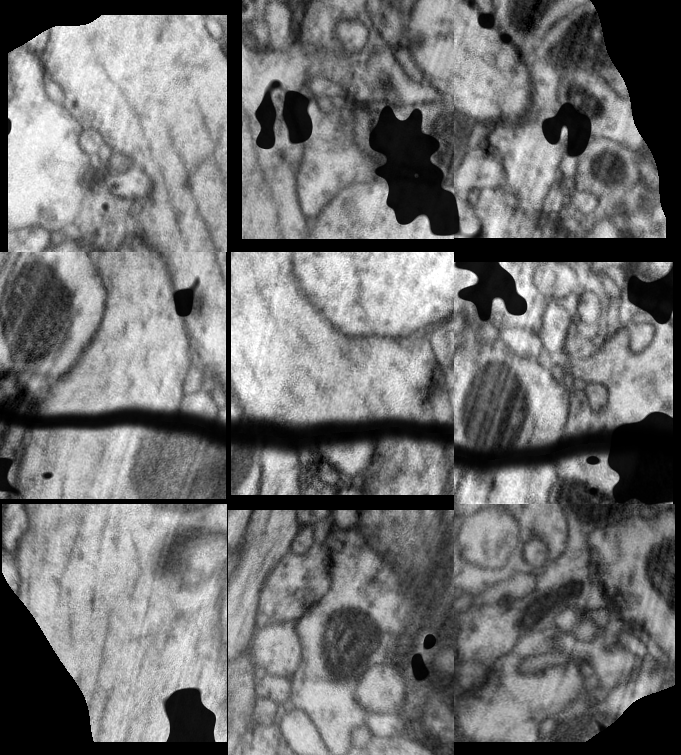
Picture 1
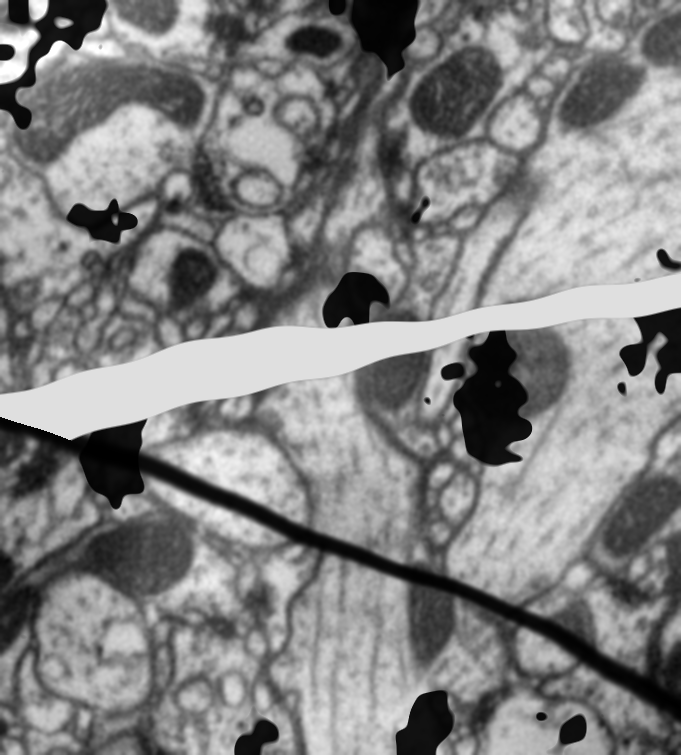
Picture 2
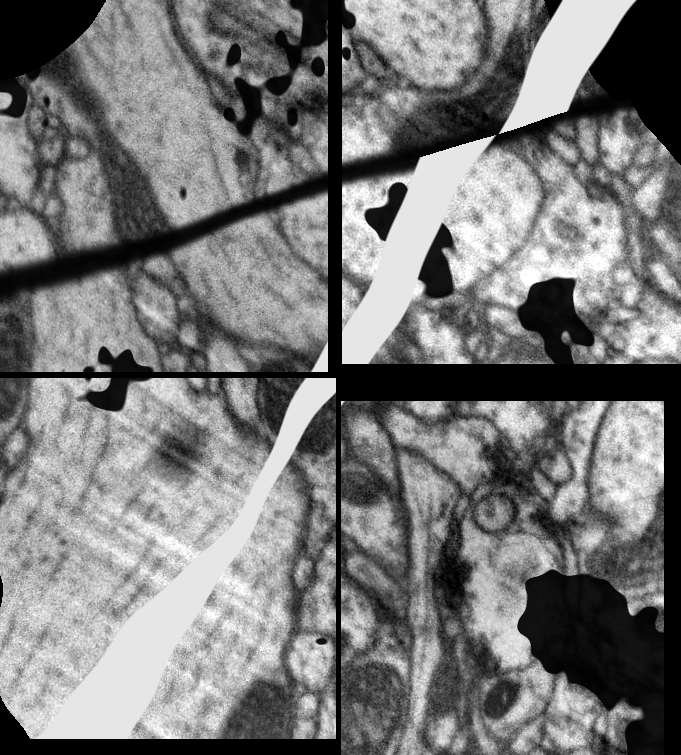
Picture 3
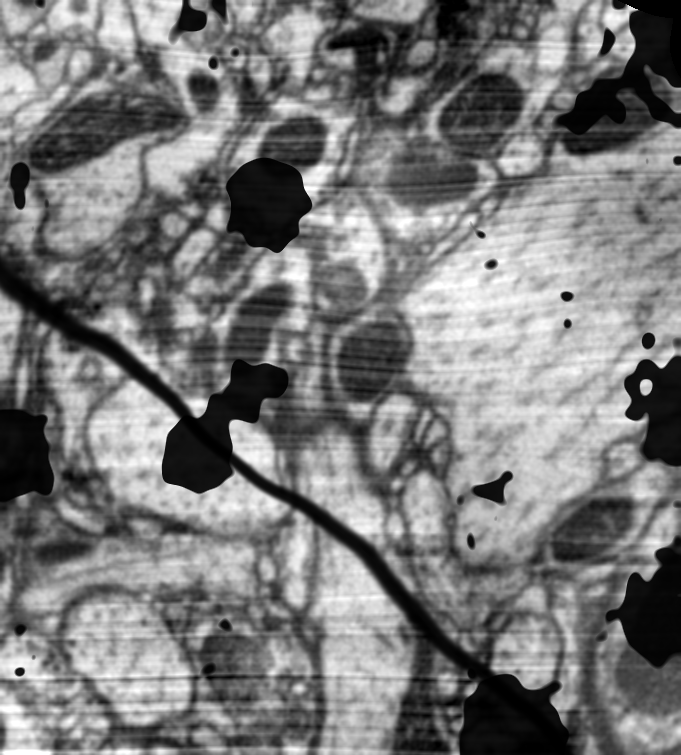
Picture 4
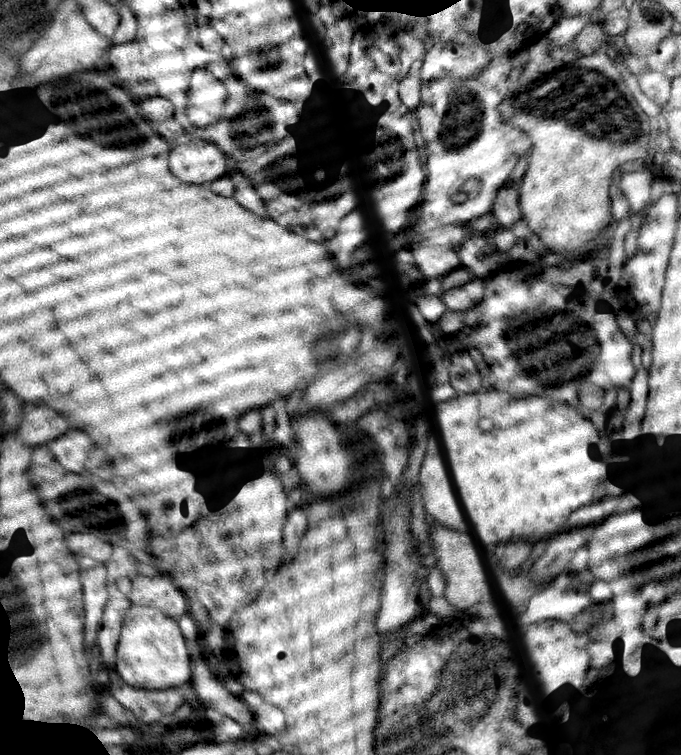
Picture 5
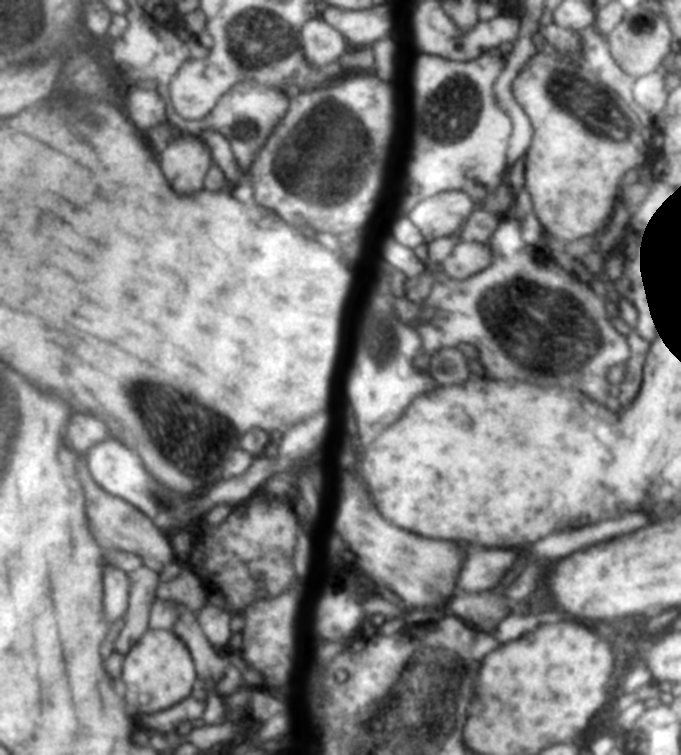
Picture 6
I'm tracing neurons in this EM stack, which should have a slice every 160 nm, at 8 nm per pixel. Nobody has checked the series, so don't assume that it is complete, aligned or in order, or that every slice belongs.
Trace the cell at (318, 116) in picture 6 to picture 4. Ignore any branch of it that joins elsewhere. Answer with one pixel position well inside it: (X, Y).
(423, 194)

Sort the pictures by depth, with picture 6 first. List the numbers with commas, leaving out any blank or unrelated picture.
6, 5, 4, 3, 2, 1

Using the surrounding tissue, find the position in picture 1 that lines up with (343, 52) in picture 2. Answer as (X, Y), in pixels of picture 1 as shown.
(466, 631)

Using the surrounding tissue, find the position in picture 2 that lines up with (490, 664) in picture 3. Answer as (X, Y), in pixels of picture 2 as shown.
(330, 74)

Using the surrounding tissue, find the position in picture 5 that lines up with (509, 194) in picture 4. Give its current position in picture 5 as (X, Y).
(209, 190)

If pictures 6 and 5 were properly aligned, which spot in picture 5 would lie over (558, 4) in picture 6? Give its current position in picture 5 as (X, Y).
(573, 3)

